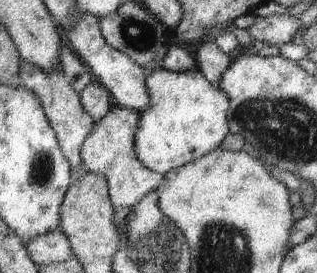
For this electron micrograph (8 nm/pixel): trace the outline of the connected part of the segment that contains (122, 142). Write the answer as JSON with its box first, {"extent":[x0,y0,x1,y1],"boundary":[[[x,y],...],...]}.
{"extent":[80,103,164,208],"boundary":[[[113,103],[111,109],[107,112],[107,115],[94,122],[94,128],[91,130],[90,135],[86,137],[80,151],[83,165],[85,165],[87,171],[103,174],[103,177],[107,180],[108,194],[111,203],[115,208],[130,208],[132,205],[138,204],[139,200],[143,199],[147,193],[153,190],[156,191],[156,189],[164,182],[163,176],[147,169],[147,167],[139,161],[139,158],[134,151],[139,116],[139,112]]]}

